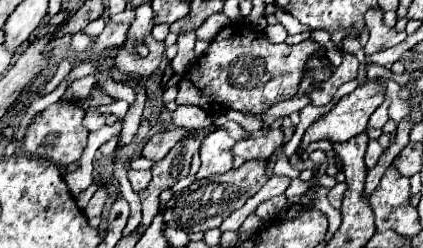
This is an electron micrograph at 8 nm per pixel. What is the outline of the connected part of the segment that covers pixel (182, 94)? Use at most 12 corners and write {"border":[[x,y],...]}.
{"border":[[226,26],[178,106],[260,114],[296,94],[318,44]]}

